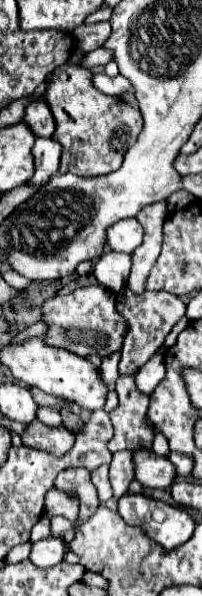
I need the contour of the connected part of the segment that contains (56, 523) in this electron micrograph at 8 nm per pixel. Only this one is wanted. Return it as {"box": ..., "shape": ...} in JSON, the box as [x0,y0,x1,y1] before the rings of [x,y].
{"box":[50,517,73,537],"shape":[[[53,517],[51,519],[51,532],[50,535],[62,537],[68,529],[73,528],[73,523],[64,517]]]}

